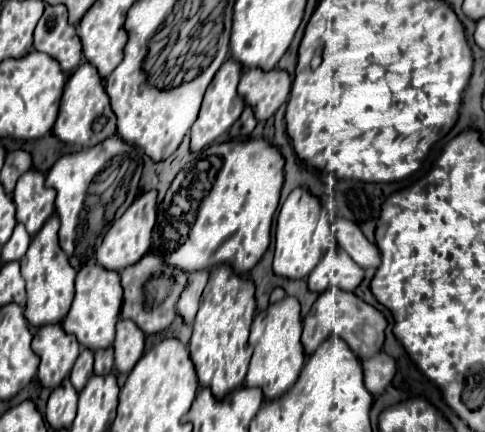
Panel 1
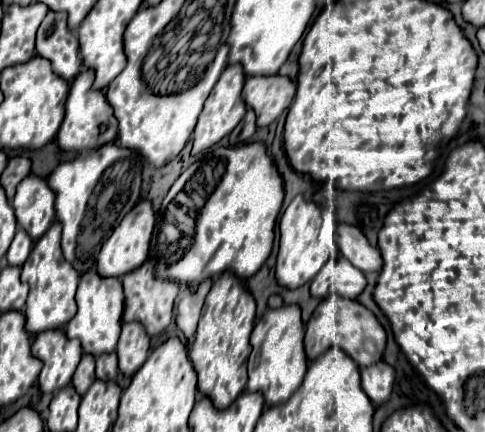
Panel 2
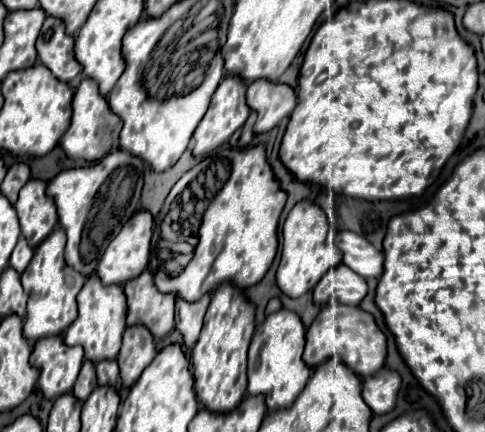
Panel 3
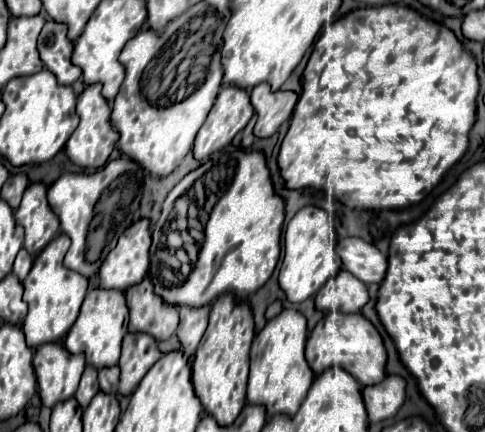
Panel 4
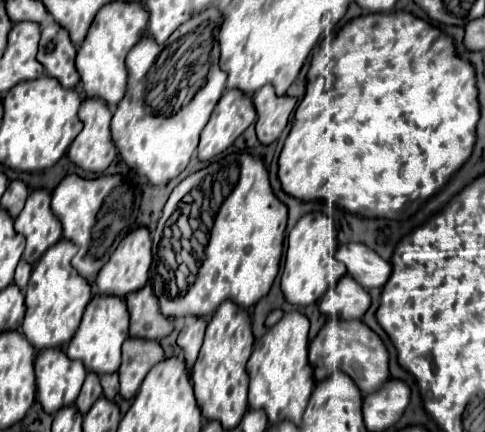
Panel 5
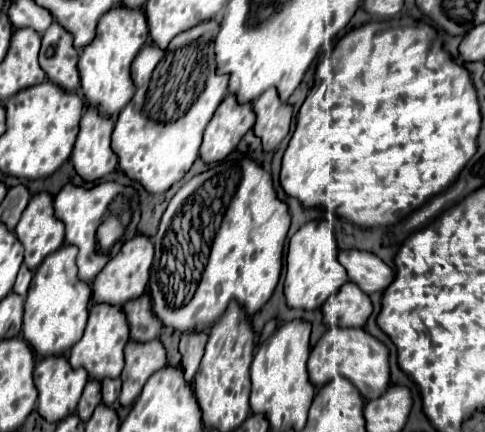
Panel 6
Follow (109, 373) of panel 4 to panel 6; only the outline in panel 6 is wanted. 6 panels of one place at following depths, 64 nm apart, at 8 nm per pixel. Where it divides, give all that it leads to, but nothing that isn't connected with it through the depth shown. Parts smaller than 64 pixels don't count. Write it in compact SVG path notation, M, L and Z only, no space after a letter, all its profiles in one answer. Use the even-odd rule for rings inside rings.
M110 378L102 380L102 400L106 406L112 406L116 402L118 394L120 394L120 380L118 378L116 380L110 380Z

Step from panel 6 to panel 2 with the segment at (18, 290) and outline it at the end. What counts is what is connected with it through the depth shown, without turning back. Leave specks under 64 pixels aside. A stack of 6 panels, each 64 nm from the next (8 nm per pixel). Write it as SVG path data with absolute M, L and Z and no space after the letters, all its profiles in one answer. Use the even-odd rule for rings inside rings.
M18 228L16 238L14 238L14 242L6 254L8 264L10 266L22 266L28 260L30 252L32 252L32 240L28 238L28 234L22 228Z

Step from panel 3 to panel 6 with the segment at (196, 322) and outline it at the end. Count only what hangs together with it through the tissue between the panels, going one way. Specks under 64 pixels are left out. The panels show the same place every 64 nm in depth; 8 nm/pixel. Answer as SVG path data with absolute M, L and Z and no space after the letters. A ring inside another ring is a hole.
M182 334L180 338L180 354L182 354L182 370L184 370L184 378L188 384L192 384L194 374L200 366L202 354L204 354L204 346L206 346L208 336L202 334Z

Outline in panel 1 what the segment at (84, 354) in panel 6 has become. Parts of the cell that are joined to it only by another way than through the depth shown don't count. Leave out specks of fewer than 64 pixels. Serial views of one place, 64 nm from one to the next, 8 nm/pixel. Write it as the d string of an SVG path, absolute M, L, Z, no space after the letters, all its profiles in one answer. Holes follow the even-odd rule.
M84 264L76 276L76 296L72 302L72 308L62 322L62 328L68 334L74 334L80 342L80 346L96 352L110 348L116 336L116 322L120 316L122 306L122 286L120 286L120 274L108 272L106 268L100 268L98 264Z

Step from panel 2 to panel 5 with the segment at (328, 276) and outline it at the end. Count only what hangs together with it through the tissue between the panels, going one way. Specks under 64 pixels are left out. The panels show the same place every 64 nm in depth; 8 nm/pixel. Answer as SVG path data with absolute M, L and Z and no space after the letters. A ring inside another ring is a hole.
M344 276L336 286L328 288L328 292L318 302L318 308L326 318L362 320L370 308L370 294L360 284L356 284L356 280Z

